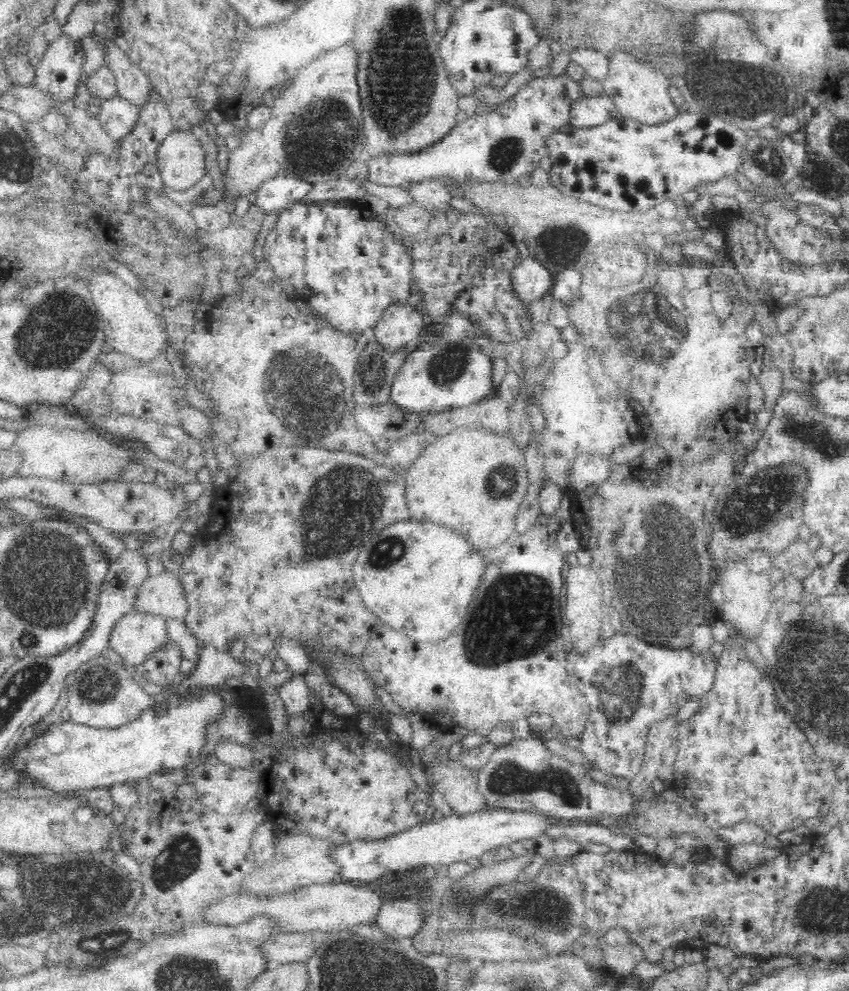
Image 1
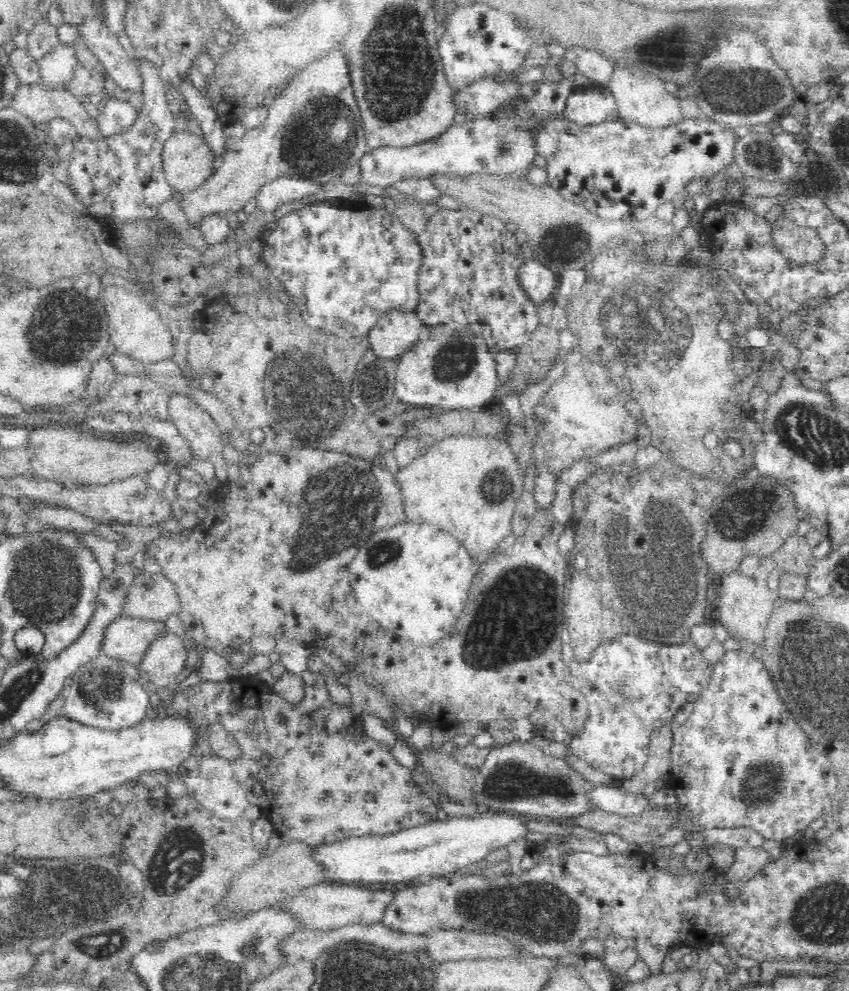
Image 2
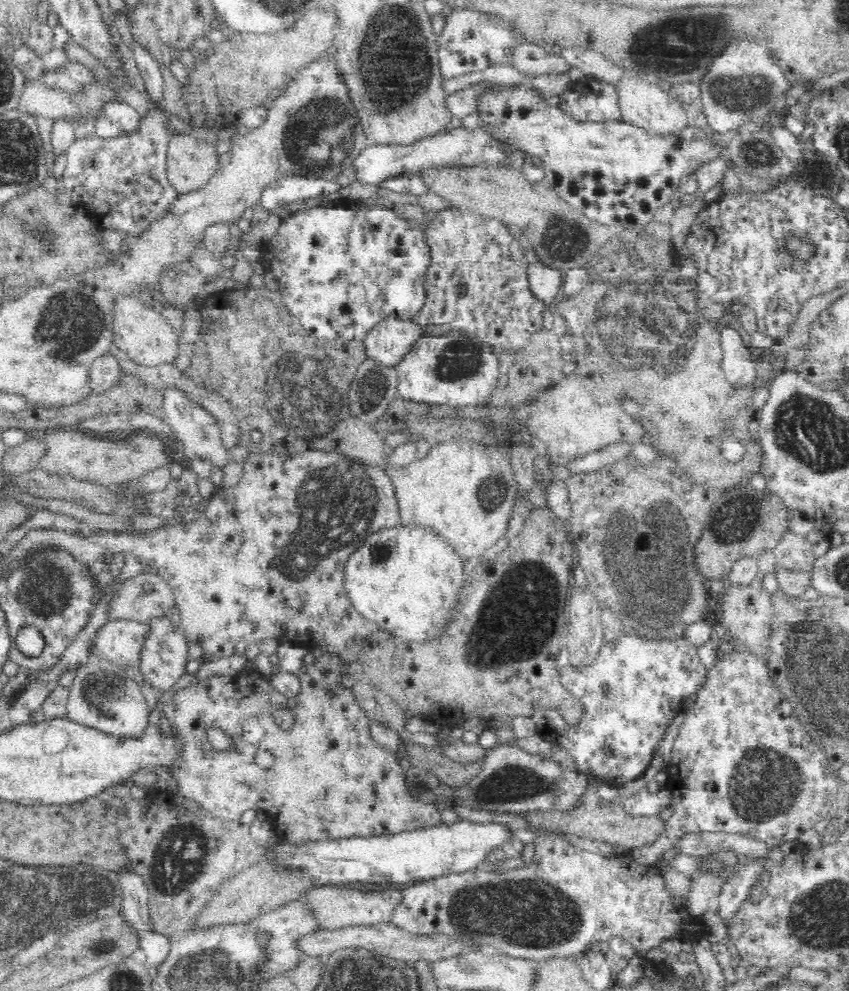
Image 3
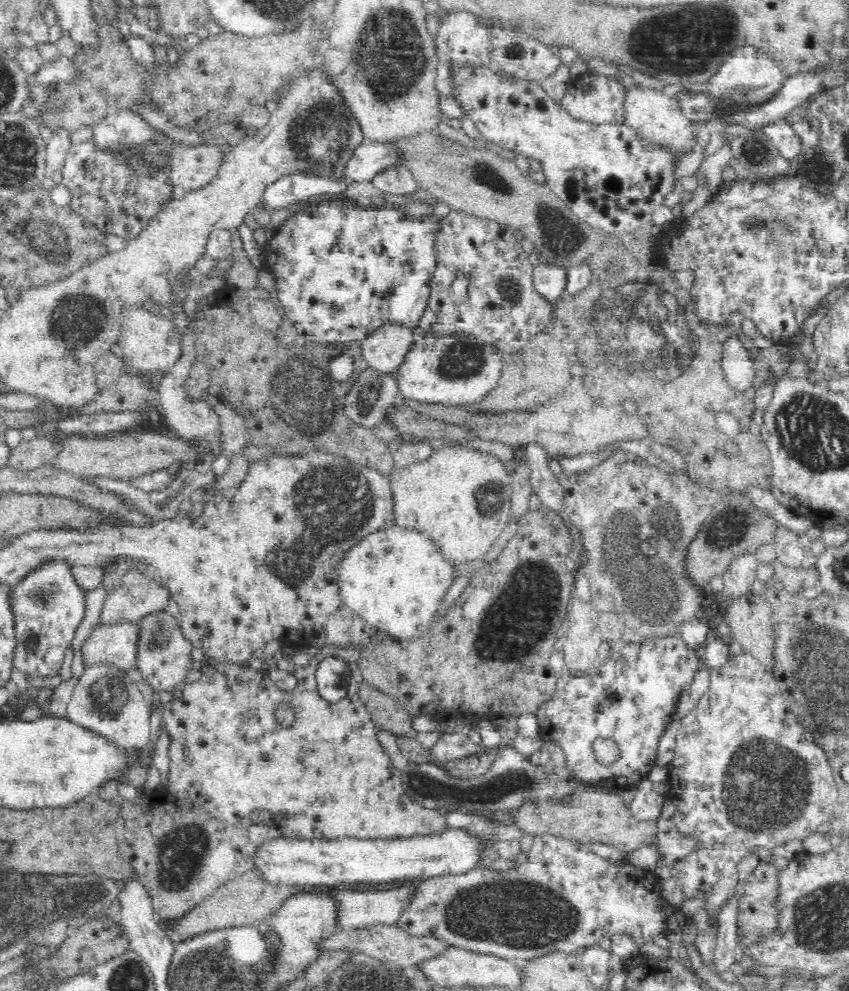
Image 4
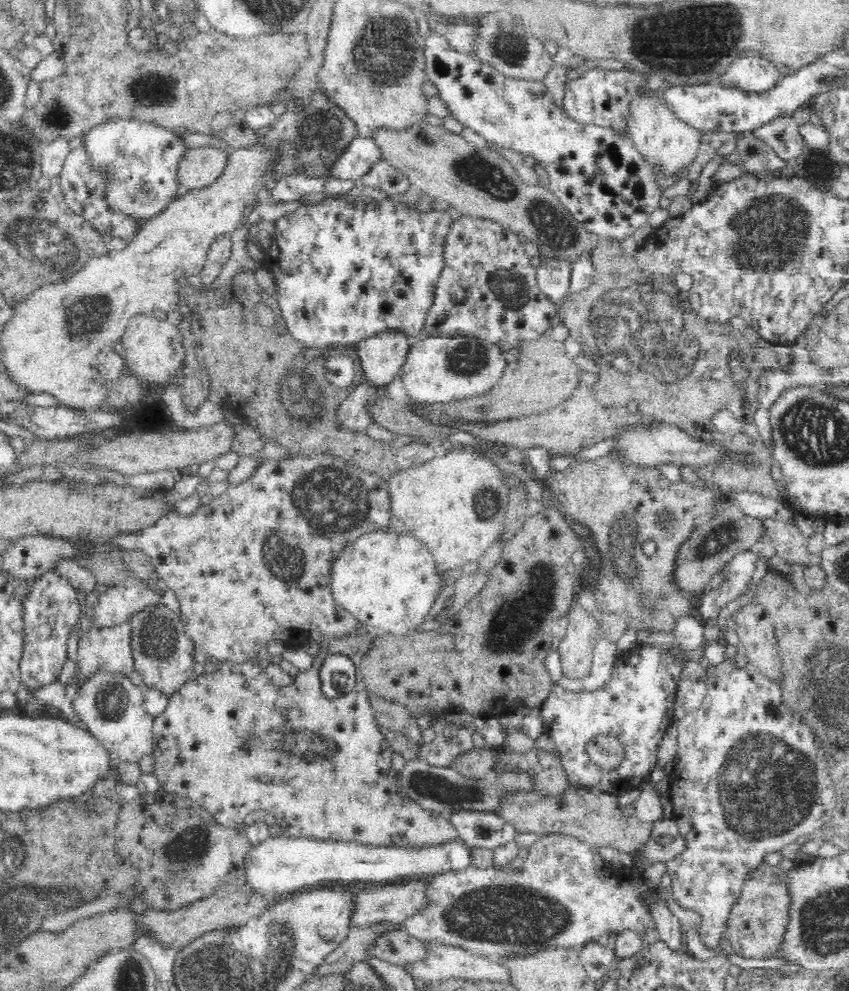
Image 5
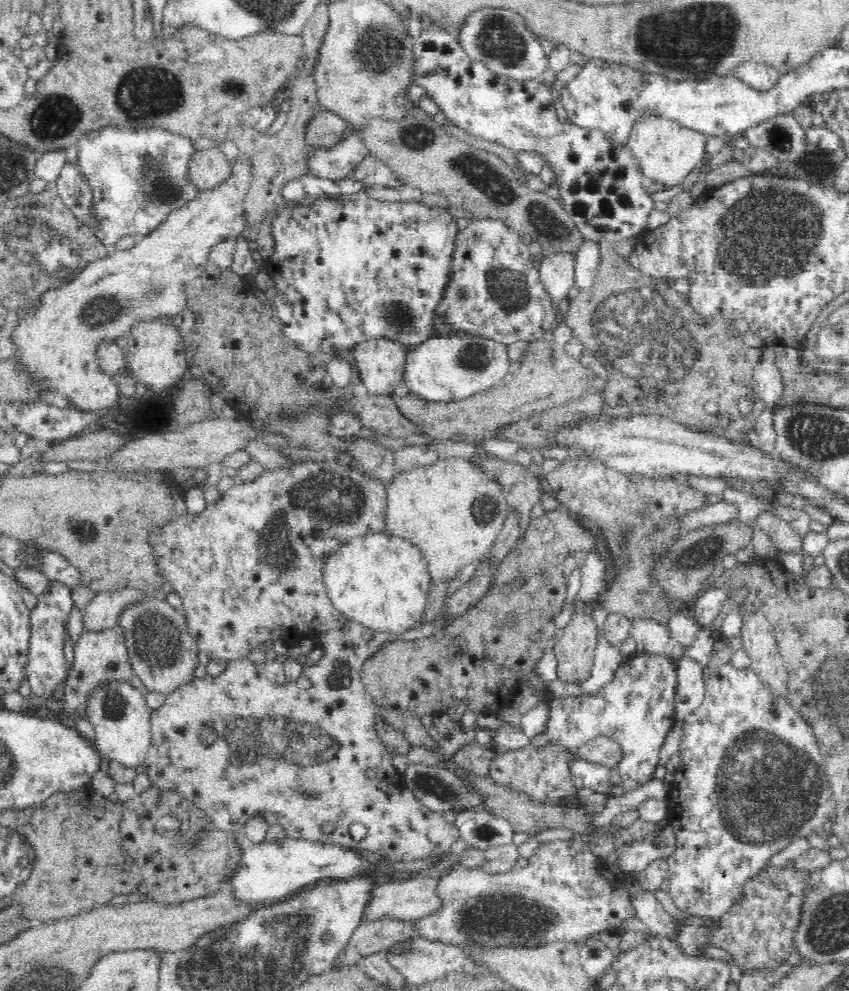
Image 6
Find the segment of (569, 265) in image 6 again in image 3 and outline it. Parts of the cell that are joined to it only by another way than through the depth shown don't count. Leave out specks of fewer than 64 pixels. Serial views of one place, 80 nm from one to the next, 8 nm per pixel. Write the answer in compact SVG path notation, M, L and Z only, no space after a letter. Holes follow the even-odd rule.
M542 262L529 264L525 268L525 278L533 297L552 307L561 295L562 272Z

